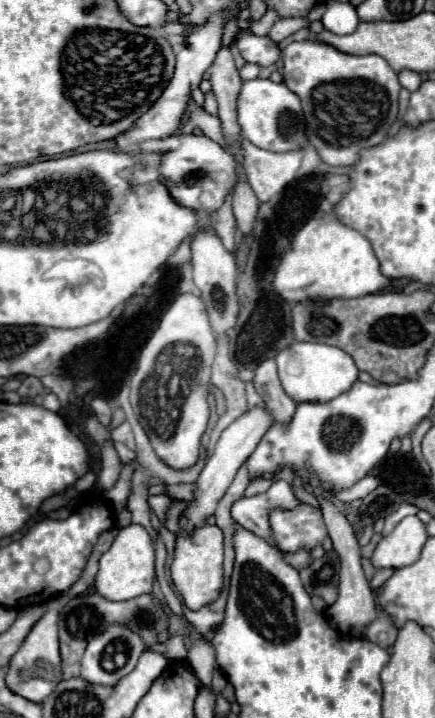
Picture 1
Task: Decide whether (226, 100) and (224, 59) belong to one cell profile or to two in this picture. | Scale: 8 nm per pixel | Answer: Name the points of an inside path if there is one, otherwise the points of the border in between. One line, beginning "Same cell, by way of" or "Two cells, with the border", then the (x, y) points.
Same cell, by way of (219, 80)

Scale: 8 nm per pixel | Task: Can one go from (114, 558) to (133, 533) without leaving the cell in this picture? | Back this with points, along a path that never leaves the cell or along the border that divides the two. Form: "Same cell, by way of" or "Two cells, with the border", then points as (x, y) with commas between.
Same cell, by way of (128, 548)

